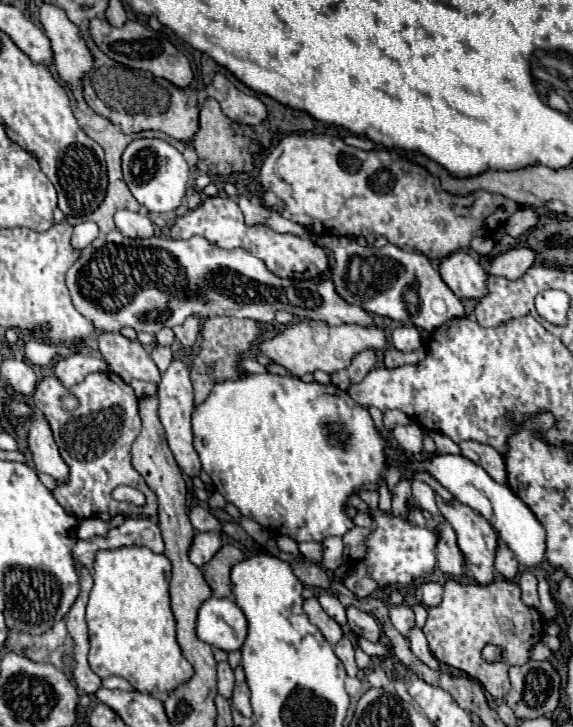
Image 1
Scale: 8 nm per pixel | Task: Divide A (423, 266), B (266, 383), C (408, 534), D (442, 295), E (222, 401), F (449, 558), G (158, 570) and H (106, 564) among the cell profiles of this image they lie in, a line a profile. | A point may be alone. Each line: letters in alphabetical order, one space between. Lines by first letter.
A D
B E
C
F
G H

